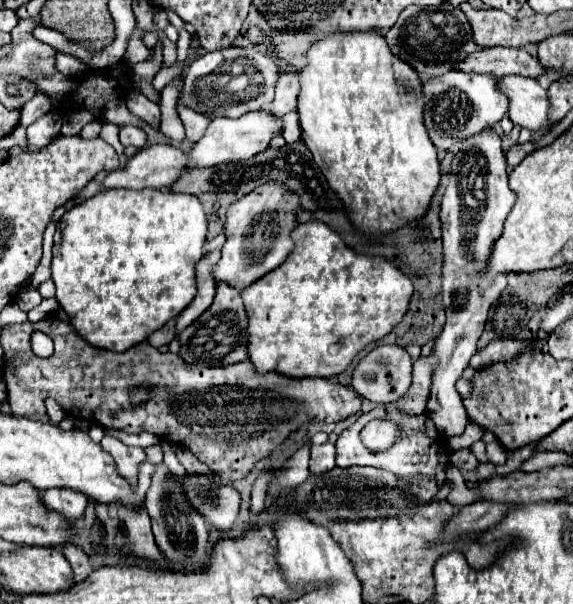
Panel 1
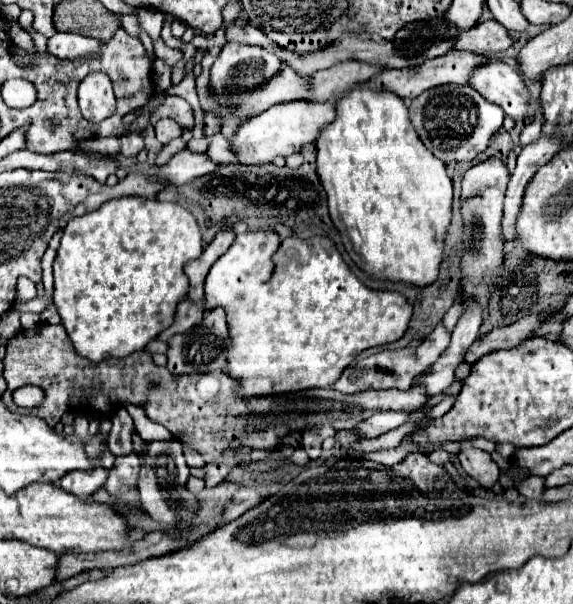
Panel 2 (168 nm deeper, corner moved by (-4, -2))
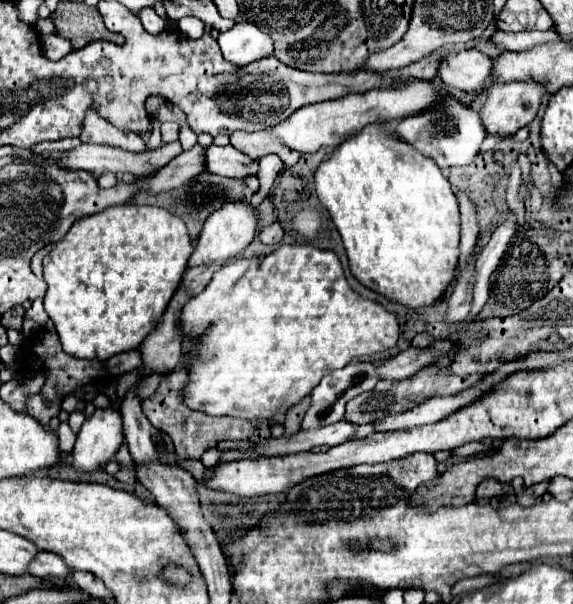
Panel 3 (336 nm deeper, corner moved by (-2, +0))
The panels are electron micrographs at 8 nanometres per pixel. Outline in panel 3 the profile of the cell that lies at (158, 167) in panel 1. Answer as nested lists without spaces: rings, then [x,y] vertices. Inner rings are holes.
[[[214,144],[206,146],[204,164],[208,172],[230,178],[244,178],[248,174],[256,174],[258,170],[258,164],[240,150],[236,150],[234,146],[214,146]]]

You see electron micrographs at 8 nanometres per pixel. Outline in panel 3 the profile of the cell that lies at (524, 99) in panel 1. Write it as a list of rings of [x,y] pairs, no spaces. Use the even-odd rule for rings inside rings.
[[[476,48],[462,50],[456,54],[448,54],[442,60],[438,72],[448,88],[480,94],[490,82],[492,58]]]

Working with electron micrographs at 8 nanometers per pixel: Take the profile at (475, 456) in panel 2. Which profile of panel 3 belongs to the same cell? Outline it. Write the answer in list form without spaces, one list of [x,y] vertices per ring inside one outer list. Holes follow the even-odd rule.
[[[484,480],[482,486],[478,486],[476,490],[476,498],[502,498],[504,496],[504,490],[502,490],[502,484],[496,482],[496,480]]]

